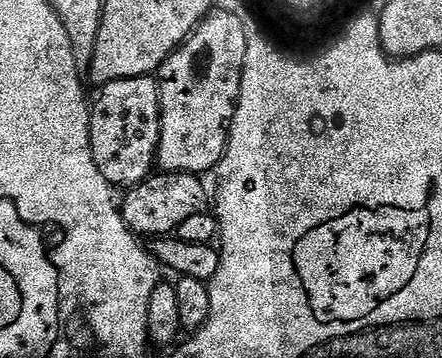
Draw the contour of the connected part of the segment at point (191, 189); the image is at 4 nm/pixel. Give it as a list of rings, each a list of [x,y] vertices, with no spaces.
[[[166,171],[154,173],[142,183],[136,183],[134,187],[124,192],[125,200],[119,203],[121,222],[129,227],[137,235],[149,235],[148,237],[169,237],[176,232],[187,217],[195,217],[195,213],[206,210],[205,187],[202,176],[183,173],[182,171]]]

